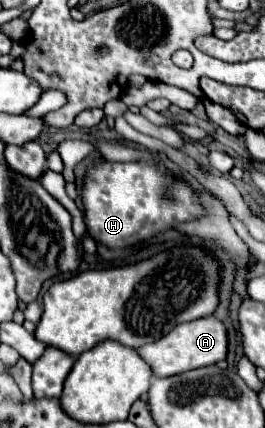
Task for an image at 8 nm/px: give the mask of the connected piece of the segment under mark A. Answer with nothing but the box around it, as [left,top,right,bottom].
[137,317,227,377]

